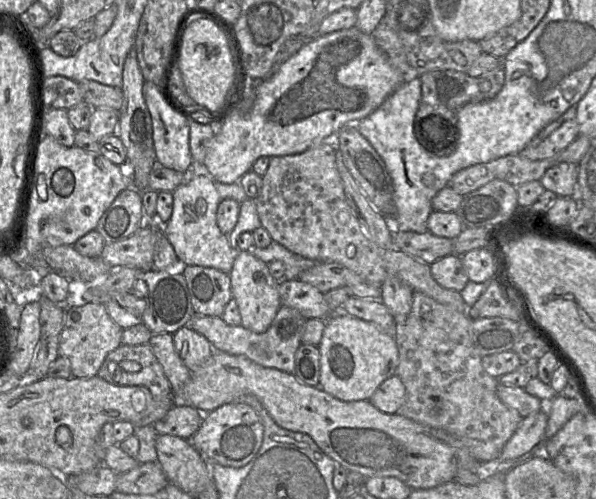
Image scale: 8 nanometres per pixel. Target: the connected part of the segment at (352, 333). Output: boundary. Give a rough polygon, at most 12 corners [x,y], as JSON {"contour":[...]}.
{"contour":[[343,311],[324,320],[319,387],[371,399],[397,373],[395,338]]}

